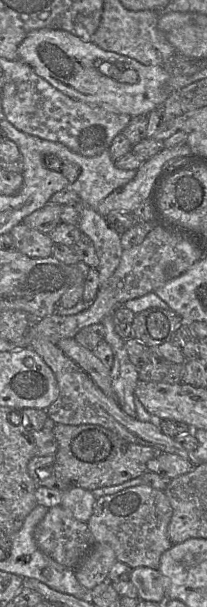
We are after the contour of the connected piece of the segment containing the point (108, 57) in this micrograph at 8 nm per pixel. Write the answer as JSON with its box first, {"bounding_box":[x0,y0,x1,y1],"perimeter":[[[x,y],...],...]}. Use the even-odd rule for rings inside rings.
{"bounding_box":[18,28,173,117],"perimeter":[[[42,28],[30,32],[18,47],[18,59],[70,98],[131,117],[148,116],[173,92],[169,87],[171,74],[164,67],[143,65],[133,58],[103,50],[93,42],[83,41],[64,30]],[[96,60],[114,64],[121,73],[126,69],[136,71],[138,82],[126,84],[101,74],[94,65]]]}

